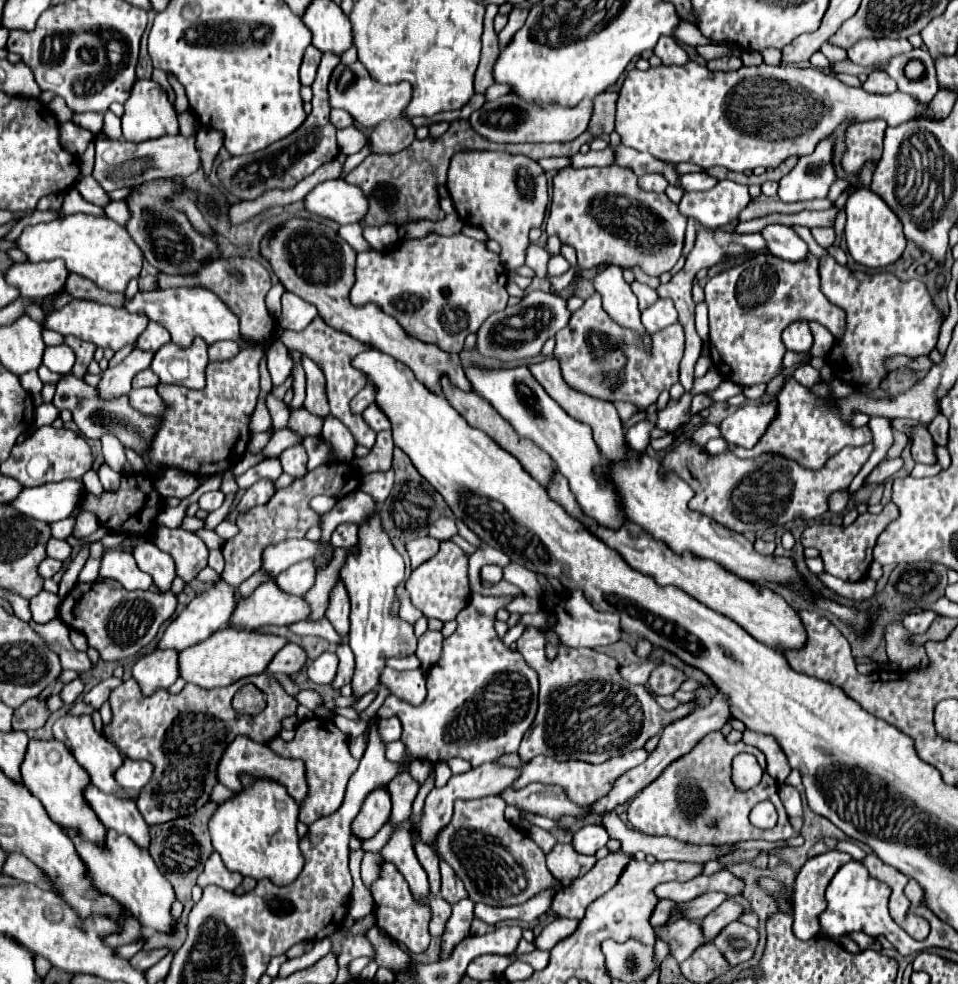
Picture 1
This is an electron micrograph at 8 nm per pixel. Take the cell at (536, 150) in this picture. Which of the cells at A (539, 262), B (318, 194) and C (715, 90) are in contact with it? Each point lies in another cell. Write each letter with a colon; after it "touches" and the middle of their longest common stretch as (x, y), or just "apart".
A: apart
B: touches (363, 193)
C: touches (615, 111)

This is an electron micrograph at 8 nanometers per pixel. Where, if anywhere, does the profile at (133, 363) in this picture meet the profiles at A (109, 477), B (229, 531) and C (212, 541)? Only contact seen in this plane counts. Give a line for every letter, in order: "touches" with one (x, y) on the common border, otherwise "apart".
A: apart
B: apart
C: apart

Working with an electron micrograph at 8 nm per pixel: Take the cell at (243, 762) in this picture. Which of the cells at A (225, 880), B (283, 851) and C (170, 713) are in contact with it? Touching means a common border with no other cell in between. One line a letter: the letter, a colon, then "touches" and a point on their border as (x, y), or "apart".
A: apart
B: touches (270, 780)
C: touches (229, 744)

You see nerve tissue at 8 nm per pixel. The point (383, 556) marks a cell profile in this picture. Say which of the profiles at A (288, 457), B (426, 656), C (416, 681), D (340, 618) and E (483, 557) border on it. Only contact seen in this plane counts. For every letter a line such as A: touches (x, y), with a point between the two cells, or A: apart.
A: apart
B: touches (417, 645)
C: touches (380, 674)
D: touches (349, 605)
E: apart

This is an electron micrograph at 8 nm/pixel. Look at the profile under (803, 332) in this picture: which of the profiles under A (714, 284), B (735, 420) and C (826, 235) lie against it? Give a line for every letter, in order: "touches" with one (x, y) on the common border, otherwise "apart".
A: touches (786, 327)
B: apart
C: apart

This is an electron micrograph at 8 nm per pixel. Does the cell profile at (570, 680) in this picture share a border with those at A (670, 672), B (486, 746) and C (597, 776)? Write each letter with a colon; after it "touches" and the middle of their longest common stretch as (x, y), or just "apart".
A: touches (649, 691)
B: touches (537, 696)
C: touches (581, 760)

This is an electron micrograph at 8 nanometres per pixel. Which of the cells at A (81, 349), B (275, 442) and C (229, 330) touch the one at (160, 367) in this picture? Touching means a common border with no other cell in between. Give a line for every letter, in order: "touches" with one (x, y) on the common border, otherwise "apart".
A: apart
B: apart
C: touches (191, 344)

